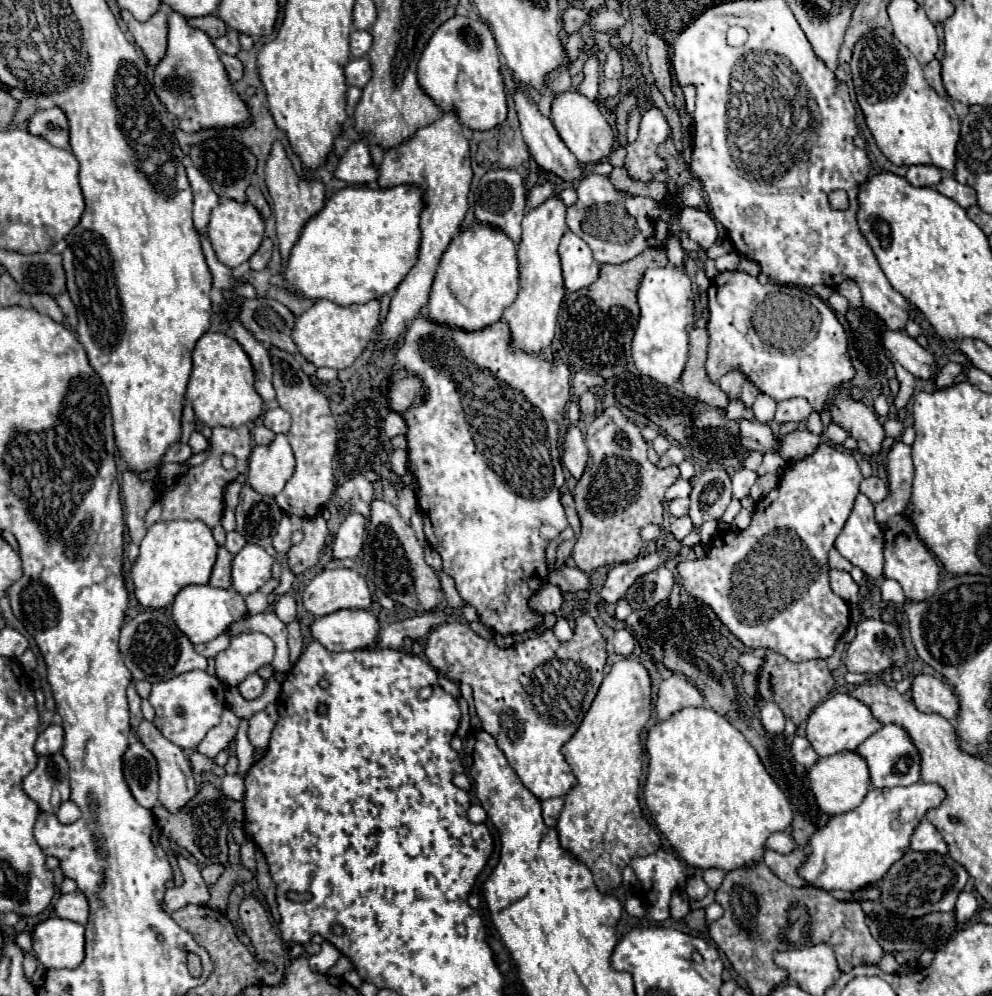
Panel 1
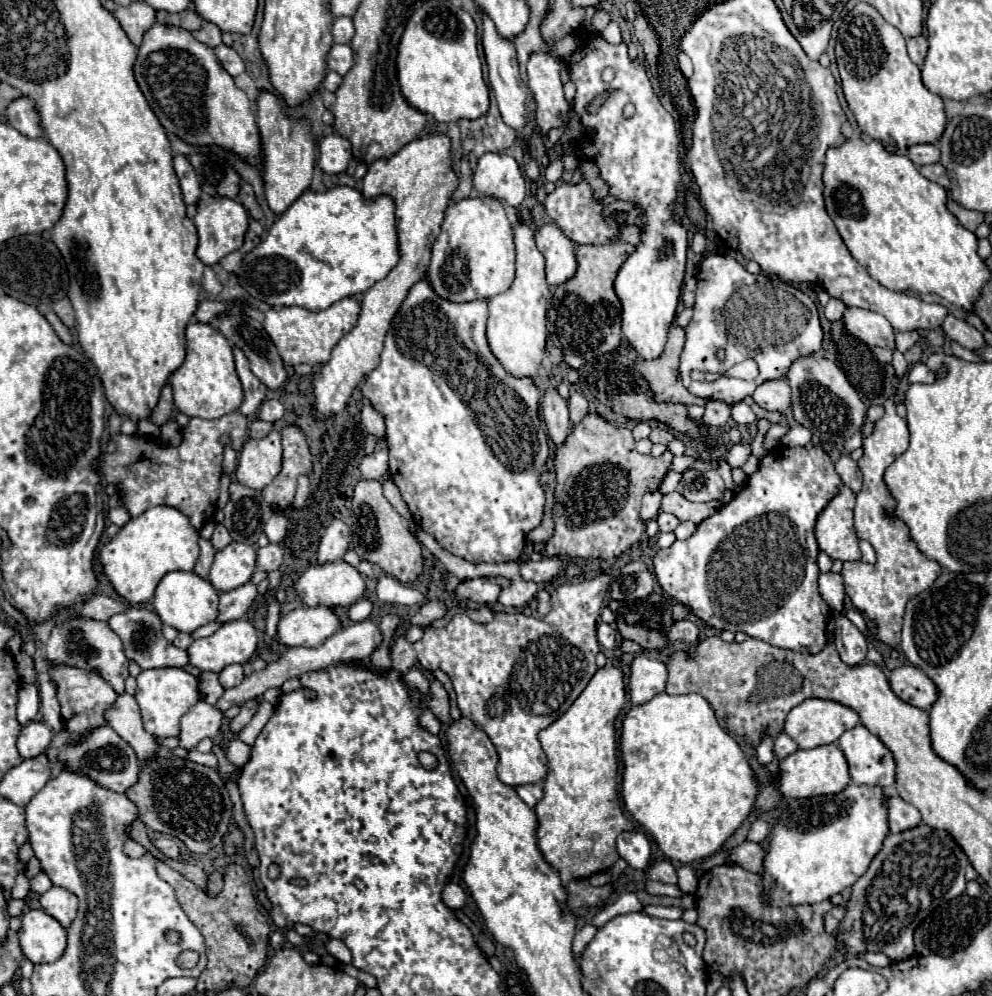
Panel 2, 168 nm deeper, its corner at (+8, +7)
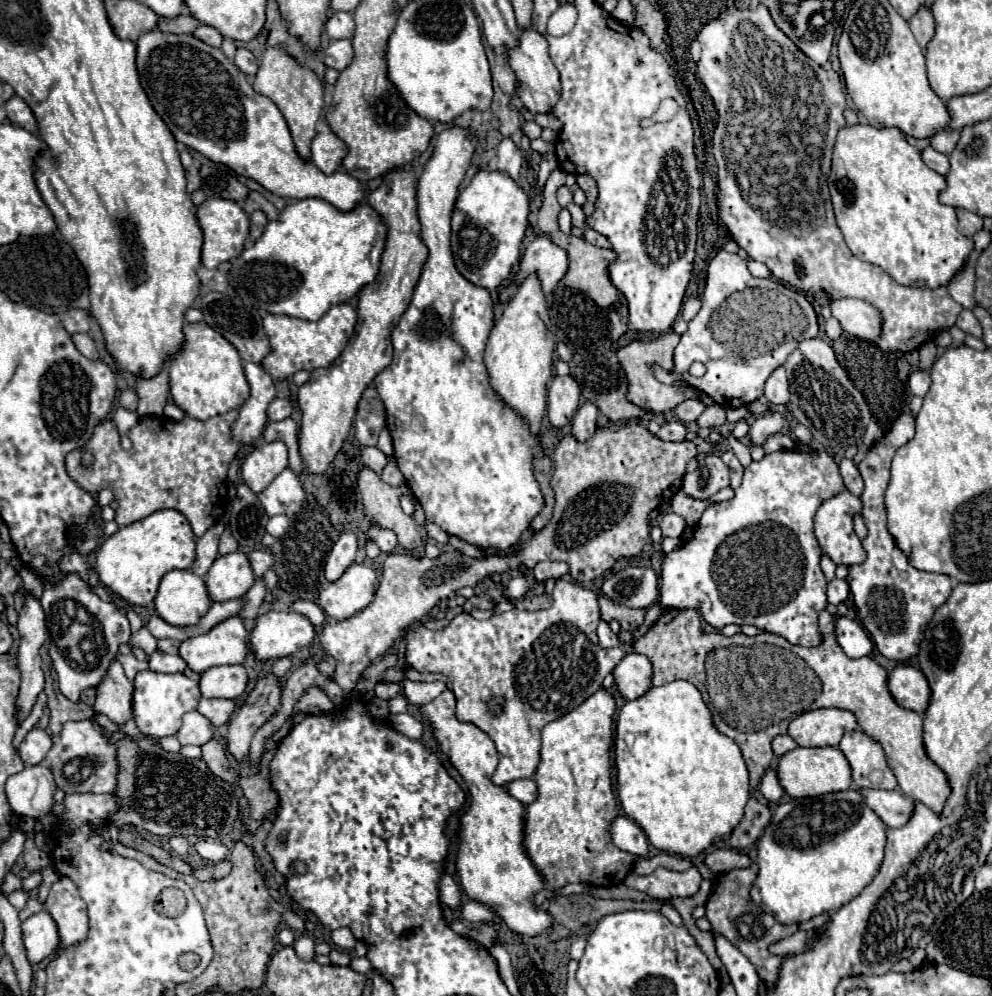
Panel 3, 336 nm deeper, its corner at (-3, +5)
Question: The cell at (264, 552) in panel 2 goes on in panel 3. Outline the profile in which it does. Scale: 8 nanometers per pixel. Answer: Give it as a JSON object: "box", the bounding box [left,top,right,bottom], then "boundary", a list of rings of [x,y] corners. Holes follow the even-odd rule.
{"box":[248,549,274,577],"boundary":[[[260,549],[250,551],[248,559],[250,559],[252,571],[254,571],[256,577],[262,577],[262,573],[274,565],[274,557],[270,553],[266,553],[266,551],[260,551]]]}

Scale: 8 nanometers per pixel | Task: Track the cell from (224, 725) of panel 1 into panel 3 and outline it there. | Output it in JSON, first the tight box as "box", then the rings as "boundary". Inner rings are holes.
{"box":[176,711,216,745],"boundary":[[[190,711],[182,717],[182,727],[178,729],[176,737],[182,745],[204,745],[214,737],[214,733],[216,729],[212,727],[212,723],[208,723],[208,719],[204,719],[204,715]]]}

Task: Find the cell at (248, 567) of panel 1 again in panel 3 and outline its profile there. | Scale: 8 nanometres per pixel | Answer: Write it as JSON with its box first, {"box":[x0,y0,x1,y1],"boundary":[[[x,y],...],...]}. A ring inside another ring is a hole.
{"box":[206,551,254,601],"boundary":[[[240,551],[218,557],[206,575],[206,589],[212,601],[240,599],[254,583],[248,557]]]}

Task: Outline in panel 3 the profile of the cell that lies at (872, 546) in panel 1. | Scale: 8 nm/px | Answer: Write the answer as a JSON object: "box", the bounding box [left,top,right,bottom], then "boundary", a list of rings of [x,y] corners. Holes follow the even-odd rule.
{"box":[814,491,866,567],"boundary":[[[842,491],[840,495],[824,501],[820,505],[820,509],[816,511],[814,535],[818,539],[822,553],[826,553],[836,565],[850,567],[856,563],[864,563],[864,559],[866,559],[866,551],[854,533],[854,523],[852,523],[854,513],[860,513],[860,499],[856,495],[852,495],[850,491]]]}

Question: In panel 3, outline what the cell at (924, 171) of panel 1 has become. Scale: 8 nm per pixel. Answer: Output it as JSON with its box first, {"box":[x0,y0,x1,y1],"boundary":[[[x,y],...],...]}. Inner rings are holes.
{"box":[930,131,960,155],"boundary":[[[938,131],[930,137],[930,145],[936,147],[936,151],[944,153],[944,155],[950,155],[952,149],[956,147],[960,139],[960,131]]]}

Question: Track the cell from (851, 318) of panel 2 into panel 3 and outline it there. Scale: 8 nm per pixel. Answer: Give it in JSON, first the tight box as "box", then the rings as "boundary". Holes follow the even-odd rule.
{"box":[830,299,880,341],"boundary":[[[832,299],[830,309],[846,333],[868,341],[880,335],[880,313],[870,303],[860,299]]]}

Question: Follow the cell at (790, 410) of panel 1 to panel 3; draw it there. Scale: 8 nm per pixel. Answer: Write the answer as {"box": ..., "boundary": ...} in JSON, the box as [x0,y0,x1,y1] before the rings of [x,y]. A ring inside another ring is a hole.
{"box":[764,367,790,405],"boundary":[[[778,367],[768,379],[764,387],[764,395],[768,397],[770,403],[774,405],[786,405],[790,399],[790,387],[788,387],[788,377],[784,367]]]}

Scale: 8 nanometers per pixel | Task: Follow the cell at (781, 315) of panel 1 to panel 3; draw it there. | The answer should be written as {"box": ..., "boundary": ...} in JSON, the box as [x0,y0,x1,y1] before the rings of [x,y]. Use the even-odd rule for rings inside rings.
{"box":[674,249,818,409],"boundary":[[[720,249],[706,269],[702,307],[698,315],[688,323],[688,331],[680,337],[680,343],[674,349],[674,371],[682,373],[688,385],[710,395],[720,407],[724,409],[744,407],[764,393],[764,383],[768,375],[776,367],[784,365],[784,359],[800,345],[800,341],[812,339],[816,335],[818,335],[818,317],[802,293],[782,285],[776,279],[752,277],[742,257]],[[694,361],[702,361],[706,365],[706,375],[692,377],[688,373],[688,367]]]}

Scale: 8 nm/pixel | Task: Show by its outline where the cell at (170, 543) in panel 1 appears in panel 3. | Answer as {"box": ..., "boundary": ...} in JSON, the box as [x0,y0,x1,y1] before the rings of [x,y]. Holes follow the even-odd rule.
{"box":[96,509,196,605],"boundary":[[[176,509],[156,511],[142,521],[120,527],[96,553],[96,571],[100,581],[130,605],[148,605],[156,597],[160,579],[172,569],[188,569],[196,543],[188,519]]]}

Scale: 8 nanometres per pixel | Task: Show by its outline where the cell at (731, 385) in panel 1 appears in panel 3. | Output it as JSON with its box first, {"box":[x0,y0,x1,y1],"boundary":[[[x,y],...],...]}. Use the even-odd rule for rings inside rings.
{"box":[696,405,726,429],"boundary":[[[720,405],[708,407],[702,415],[700,421],[696,421],[700,427],[710,427],[710,429],[720,429],[722,425],[726,425],[726,411]]]}

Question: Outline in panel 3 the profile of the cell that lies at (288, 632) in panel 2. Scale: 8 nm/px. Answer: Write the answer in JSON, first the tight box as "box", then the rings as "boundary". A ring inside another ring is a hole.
{"box":[248,611,316,661],"boundary":[[[268,611],[260,615],[248,635],[250,651],[256,661],[274,661],[294,655],[310,645],[316,637],[316,627],[294,611]]]}

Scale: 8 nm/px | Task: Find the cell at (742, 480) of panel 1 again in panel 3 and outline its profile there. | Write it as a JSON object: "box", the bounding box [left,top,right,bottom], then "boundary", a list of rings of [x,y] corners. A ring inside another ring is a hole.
{"box":[748,411,784,445],"boundary":[[[768,411],[766,415],[756,417],[754,425],[750,427],[748,437],[750,437],[752,445],[762,445],[770,435],[778,433],[778,431],[782,429],[782,425],[784,425],[782,413],[778,413],[778,411]]]}

